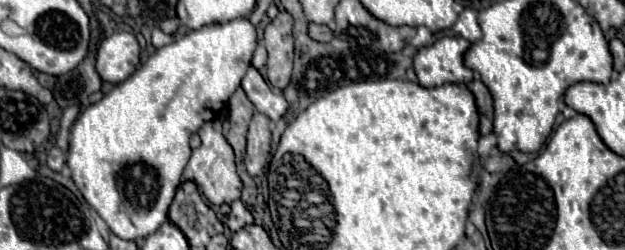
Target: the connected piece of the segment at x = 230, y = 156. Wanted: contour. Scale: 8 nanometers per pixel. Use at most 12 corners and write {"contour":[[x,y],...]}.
{"contour":[[220,123],[198,131],[182,181],[212,205],[240,199],[242,181]]}

